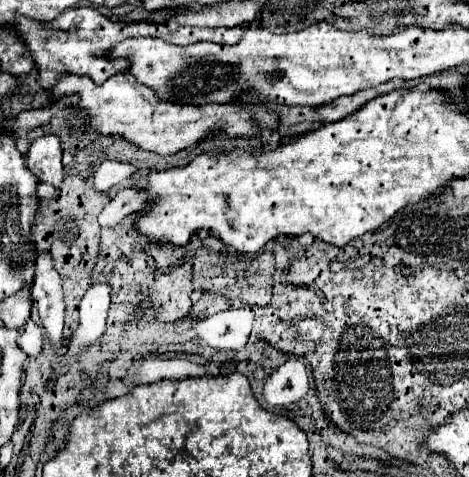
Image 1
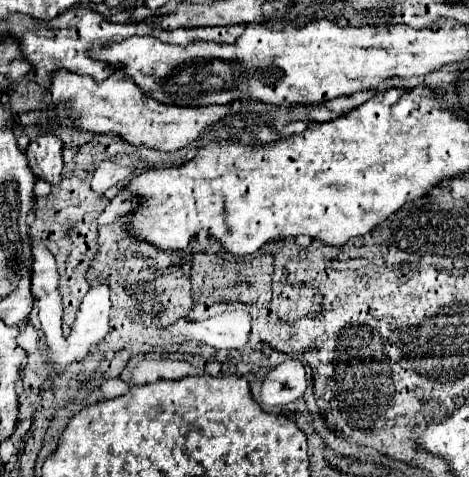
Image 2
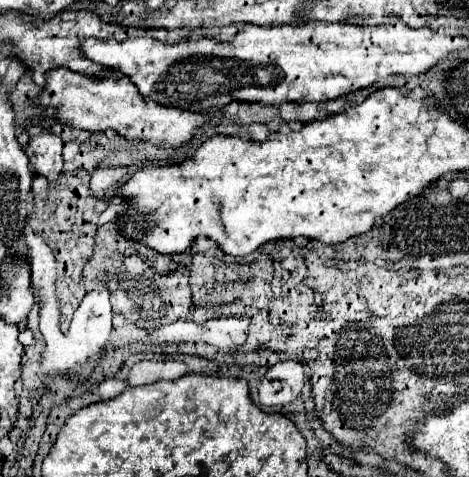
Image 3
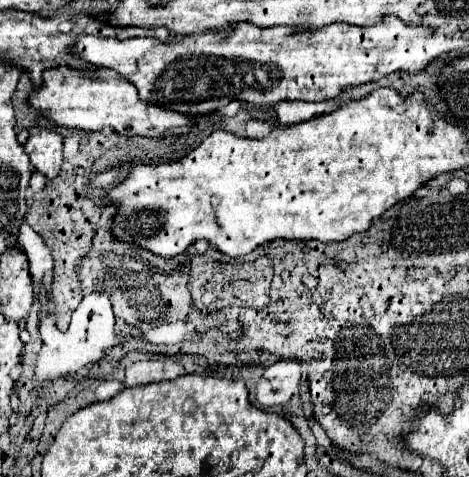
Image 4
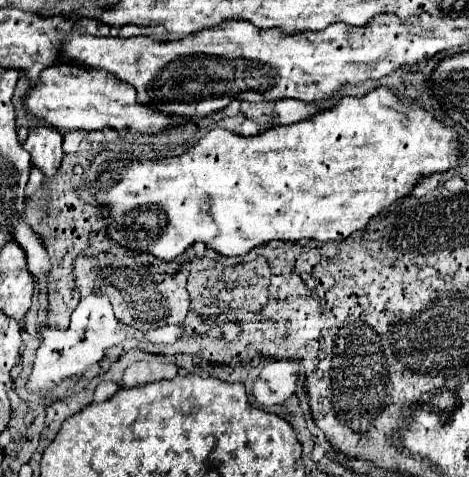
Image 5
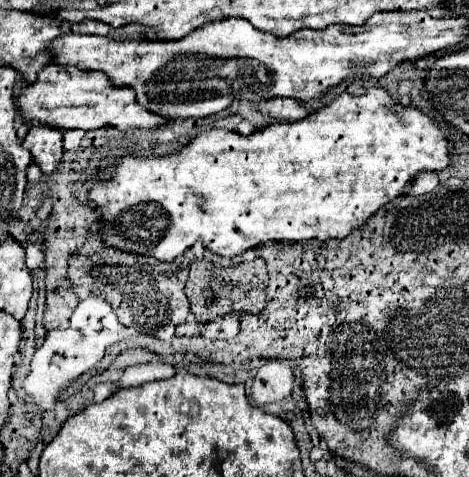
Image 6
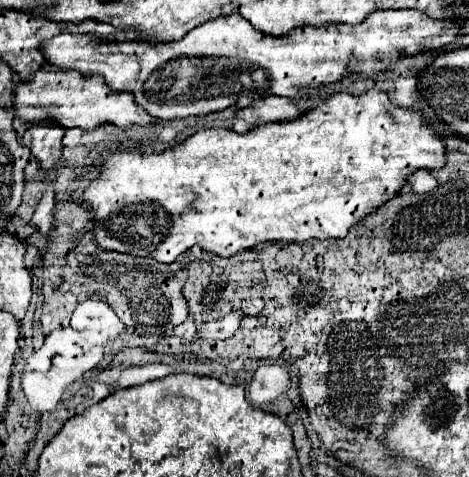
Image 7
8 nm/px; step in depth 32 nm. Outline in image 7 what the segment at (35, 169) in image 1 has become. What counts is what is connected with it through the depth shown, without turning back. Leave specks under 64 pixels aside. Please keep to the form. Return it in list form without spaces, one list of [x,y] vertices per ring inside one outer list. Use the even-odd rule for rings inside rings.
[[[42,122],[26,130],[24,146],[30,148],[42,170],[52,170],[58,164],[62,156],[62,136],[64,128],[52,122]]]

